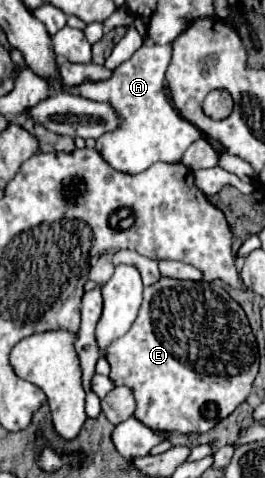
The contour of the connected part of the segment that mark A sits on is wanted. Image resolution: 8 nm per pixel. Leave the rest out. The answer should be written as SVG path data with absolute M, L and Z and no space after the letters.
M141 46L129 60L125 60L123 64L119 64L119 68L113 70L111 78L101 80L101 82L83 82L79 84L79 88L65 86L59 76L53 76L51 80L47 80L47 84L55 90L65 90L69 94L77 94L77 96L83 96L95 102L105 102L115 110L115 114L119 116L119 128L97 138L97 152L119 172L139 174L155 162L179 162L183 152L195 140L201 138L201 132L191 122L183 120L179 112L173 108L173 104L169 102L169 96L165 90L165 70L167 70L167 64L171 62L171 52L173 52L171 46Z

